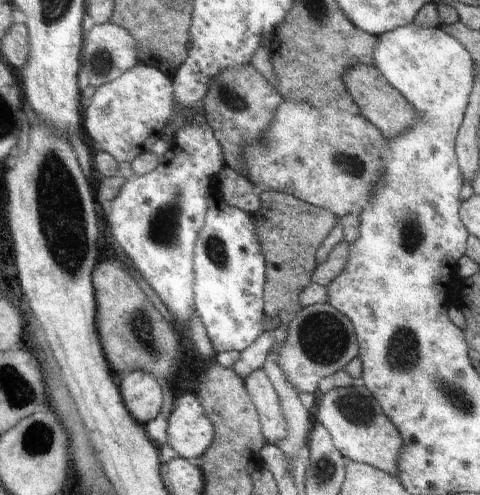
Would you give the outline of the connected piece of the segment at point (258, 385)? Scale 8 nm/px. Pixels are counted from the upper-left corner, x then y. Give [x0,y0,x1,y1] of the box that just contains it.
[243,368,287,445]

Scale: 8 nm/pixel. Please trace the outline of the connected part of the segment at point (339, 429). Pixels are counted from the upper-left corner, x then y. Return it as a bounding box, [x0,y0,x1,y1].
[316,384,403,476]

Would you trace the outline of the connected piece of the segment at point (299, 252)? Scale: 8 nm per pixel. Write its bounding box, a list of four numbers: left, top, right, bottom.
[253,190,337,318]

